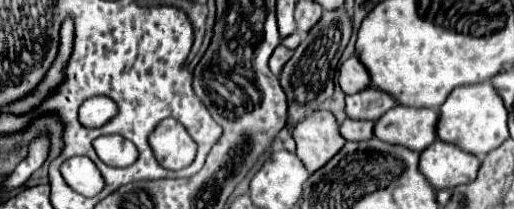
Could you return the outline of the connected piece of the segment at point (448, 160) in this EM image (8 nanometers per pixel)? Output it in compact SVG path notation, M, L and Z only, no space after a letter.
M439 139L421 151L419 157L419 171L425 175L431 187L435 187L435 191L453 189L461 183L473 181L477 169L479 159L475 155L465 153L455 145L441 143Z

